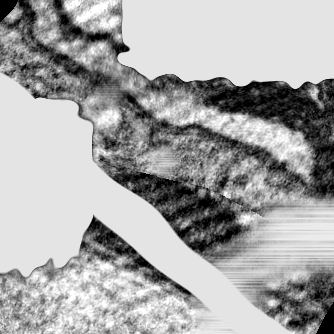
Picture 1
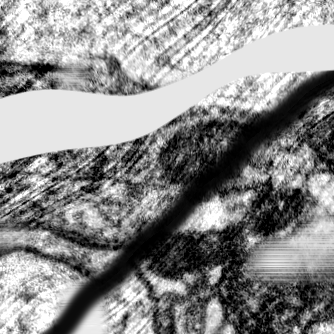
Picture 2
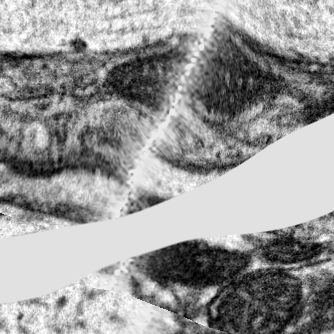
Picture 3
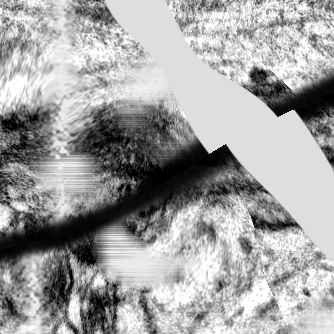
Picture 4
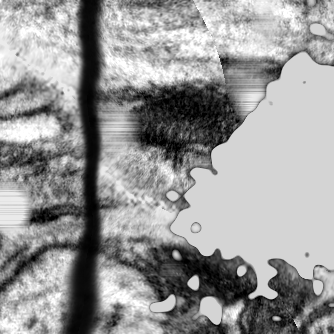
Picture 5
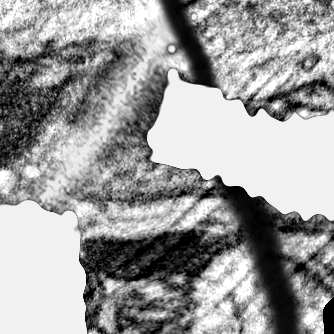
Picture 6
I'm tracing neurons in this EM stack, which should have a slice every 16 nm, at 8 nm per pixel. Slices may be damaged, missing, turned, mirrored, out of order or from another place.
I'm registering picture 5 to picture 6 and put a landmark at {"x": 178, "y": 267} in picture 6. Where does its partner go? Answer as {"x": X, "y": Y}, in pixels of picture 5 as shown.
{"x": 178, "y": 288}

